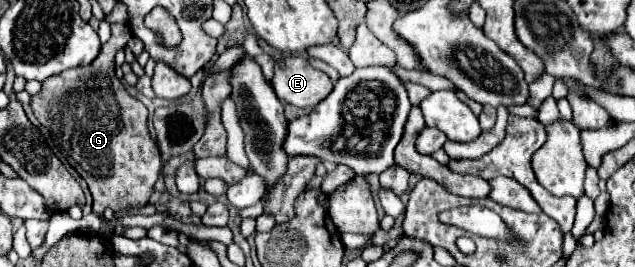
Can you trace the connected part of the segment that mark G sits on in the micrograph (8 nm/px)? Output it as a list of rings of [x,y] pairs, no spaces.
[[[112,24],[112,36],[102,44],[92,64],[50,76],[30,100],[36,120],[50,130],[60,154],[86,180],[94,198],[94,214],[102,218],[102,226],[108,224],[104,218],[108,208],[114,212],[142,208],[152,196],[162,170],[160,150],[148,130],[146,106],[132,98],[114,76],[114,54],[130,38],[130,30],[124,24]]]

